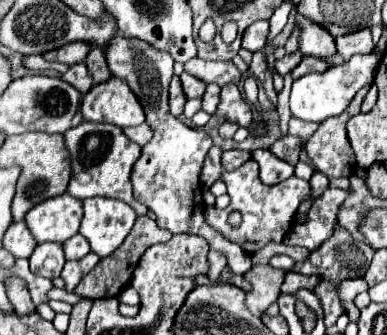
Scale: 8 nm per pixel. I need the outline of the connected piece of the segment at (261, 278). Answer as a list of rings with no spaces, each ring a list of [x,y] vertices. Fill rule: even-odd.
[[[257,264],[243,274],[245,282],[251,284],[251,290],[245,290],[245,306],[253,312],[253,316],[261,316],[277,300],[283,276],[283,270],[269,264]]]

